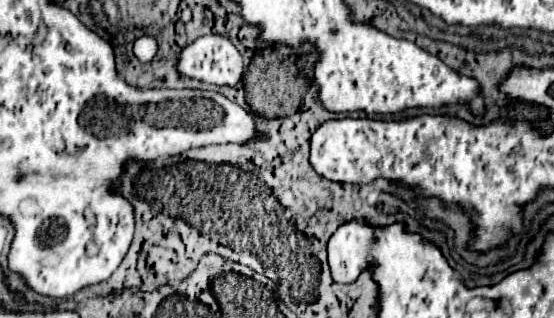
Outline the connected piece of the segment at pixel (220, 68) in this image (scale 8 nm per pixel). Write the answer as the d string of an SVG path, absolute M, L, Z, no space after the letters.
M218 34L202 36L186 46L178 58L178 70L184 76L208 84L234 86L242 80L244 64L236 46Z

